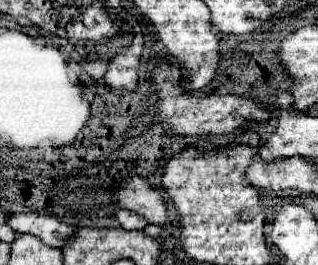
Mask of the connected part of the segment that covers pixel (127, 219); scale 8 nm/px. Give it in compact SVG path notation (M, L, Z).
M125 209L115 211L115 215L113 215L113 217L121 223L121 227L123 227L123 229L143 229L143 227L147 225L147 221L145 221L143 217L137 217L135 213L125 211Z

